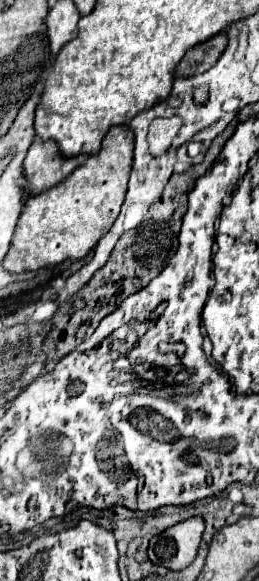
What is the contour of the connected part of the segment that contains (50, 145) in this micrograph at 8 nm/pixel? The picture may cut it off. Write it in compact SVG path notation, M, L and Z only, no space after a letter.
M34 140L28 150L26 164L24 164L26 180L30 184L28 190L32 194L38 194L44 188L56 186L78 164L80 164L80 158L62 156L62 152L54 140Z

